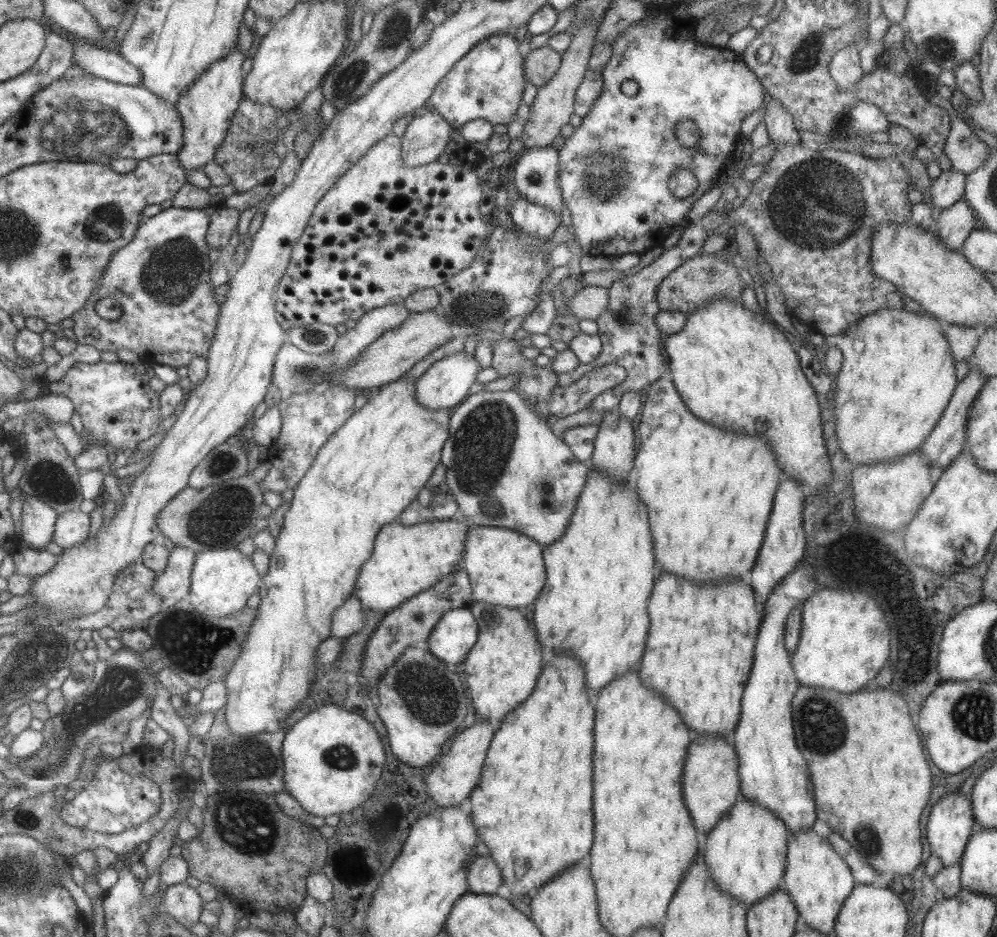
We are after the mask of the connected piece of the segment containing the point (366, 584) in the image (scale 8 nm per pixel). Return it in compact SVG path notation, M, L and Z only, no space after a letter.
M461 518L430 520L405 526L387 523L377 531L370 557L361 565L354 593L363 611L386 613L403 600L421 593L456 569L464 551L466 528Z

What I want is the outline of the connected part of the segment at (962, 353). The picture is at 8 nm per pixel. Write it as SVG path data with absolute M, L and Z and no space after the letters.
M945 321L941 324L941 330L956 361L967 360L973 354L980 333L977 326L961 326Z

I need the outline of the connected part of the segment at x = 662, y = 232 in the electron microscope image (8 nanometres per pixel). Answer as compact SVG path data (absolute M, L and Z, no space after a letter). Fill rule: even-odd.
M681 2L644 3L647 7L646 17L627 26L625 30L622 30L622 33L619 33L610 42L611 56L600 71L603 83L602 93L599 93L599 96L589 107L588 114L585 114L585 117L581 119L581 124L573 130L573 134L567 137L563 146L559 148L557 154L557 183L559 183L559 190L561 190L564 208L569 210L570 228L572 228L576 244L581 247L581 255L590 255L591 257L601 255L605 257L620 256L628 253L643 255L646 251L661 246L661 242L673 231L673 228L686 218L691 205L714 186L717 177L724 171L725 164L733 158L733 147L735 147L737 137L740 137L739 127L742 120L748 117L753 110L759 109L767 100L760 80L754 72L751 72L745 66L741 54L728 49L727 46L717 47L697 42L694 35L697 19L691 16L689 11L680 9L678 3ZM624 80L634 80L637 83L638 89L634 96L623 95L619 90L619 85ZM685 118L695 123L697 130L699 130L699 141L693 148L679 146L677 138L675 138L675 124ZM679 168L689 171L697 182L697 189L693 192L693 195L687 196L685 199L675 199L667 189L669 177L674 173L673 171Z

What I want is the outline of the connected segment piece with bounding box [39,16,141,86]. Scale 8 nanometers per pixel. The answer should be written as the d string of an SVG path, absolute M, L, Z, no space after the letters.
M41 16L39 21L46 27L46 35L55 31L67 37L73 49L72 62L86 74L129 86L141 84L140 72L123 60L116 50L108 50L108 47L97 46L65 30L58 30L57 26L49 22L45 16Z

